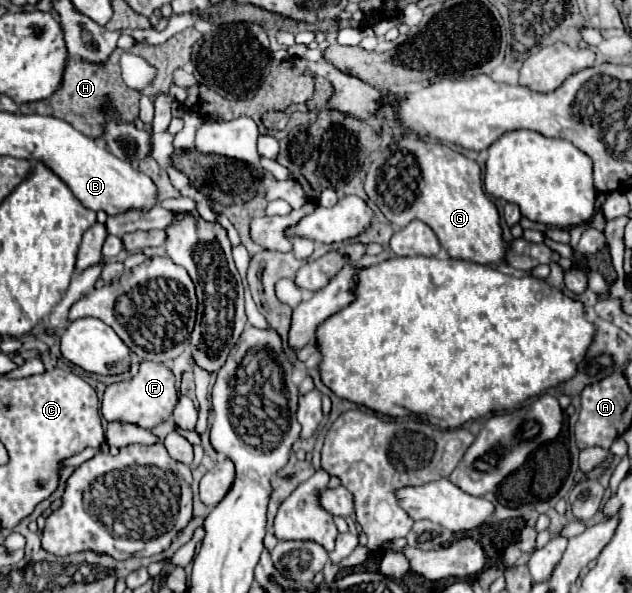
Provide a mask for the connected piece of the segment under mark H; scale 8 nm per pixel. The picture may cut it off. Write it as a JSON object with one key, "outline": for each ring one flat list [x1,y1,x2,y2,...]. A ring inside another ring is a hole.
{"outline":[[115,50,105,62,95,64,95,62,83,62,69,58,65,76,61,82,61,88,45,100,45,114,53,114,55,118,61,118,75,126,79,132,91,138,101,138,107,122,107,114,103,112,103,104,109,104,109,110,119,114,121,122,135,122,139,116,139,96,141,92,129,90,121,78,119,72,119,56,123,50]]}

